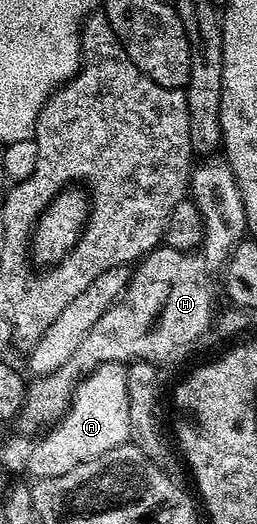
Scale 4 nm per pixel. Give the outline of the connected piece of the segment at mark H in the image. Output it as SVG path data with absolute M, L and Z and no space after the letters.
M166 247L152 249L134 266L131 281L122 297L109 307L109 311L105 311L105 315L101 315L101 319L97 319L97 323L93 323L85 339L81 339L81 347L77 347L77 351L73 351L73 355L69 355L69 359L65 359L61 367L57 367L52 373L36 376L35 382L32 385L30 382L26 386L21 408L24 427L43 431L60 421L71 406L71 398L75 396L75 386L97 366L114 361L160 363L159 361L165 360L166 357L173 356L178 349L193 344L203 332L207 333L213 324L211 281L207 276L209 276L209 270L198 252L182 253Z

